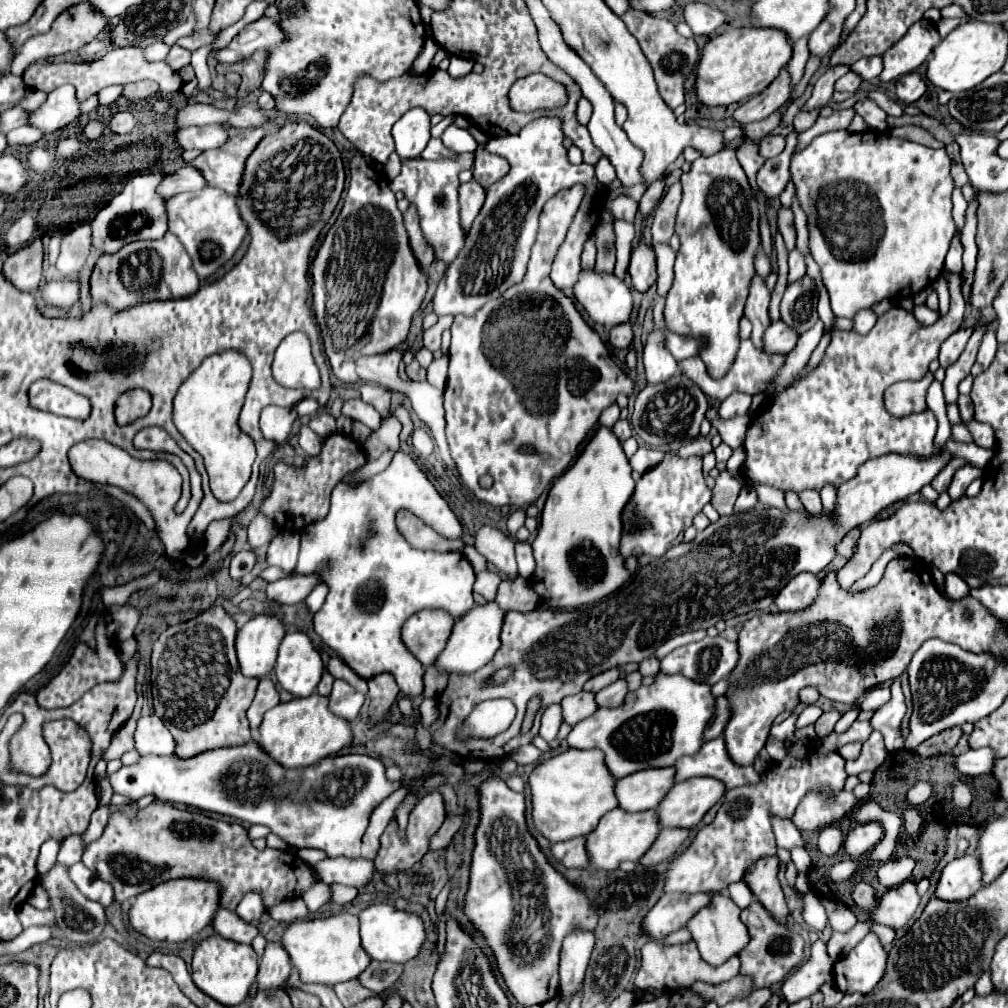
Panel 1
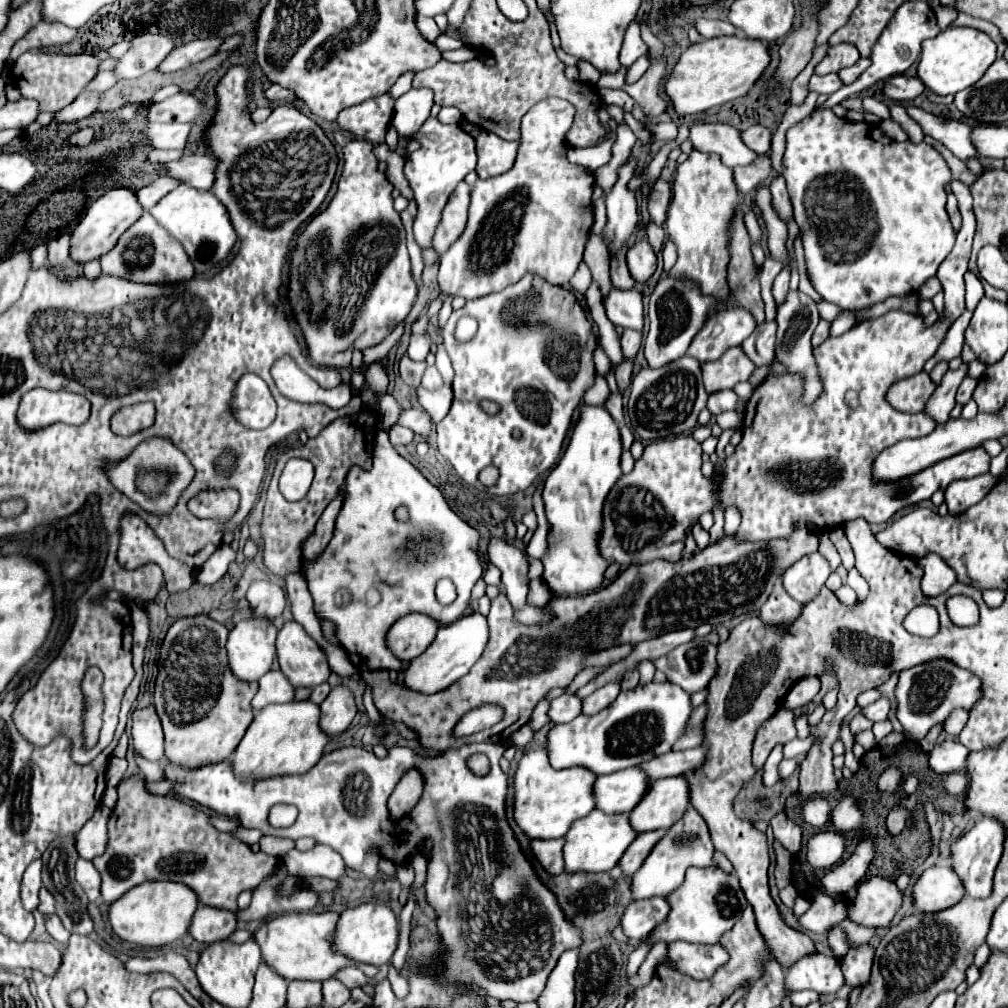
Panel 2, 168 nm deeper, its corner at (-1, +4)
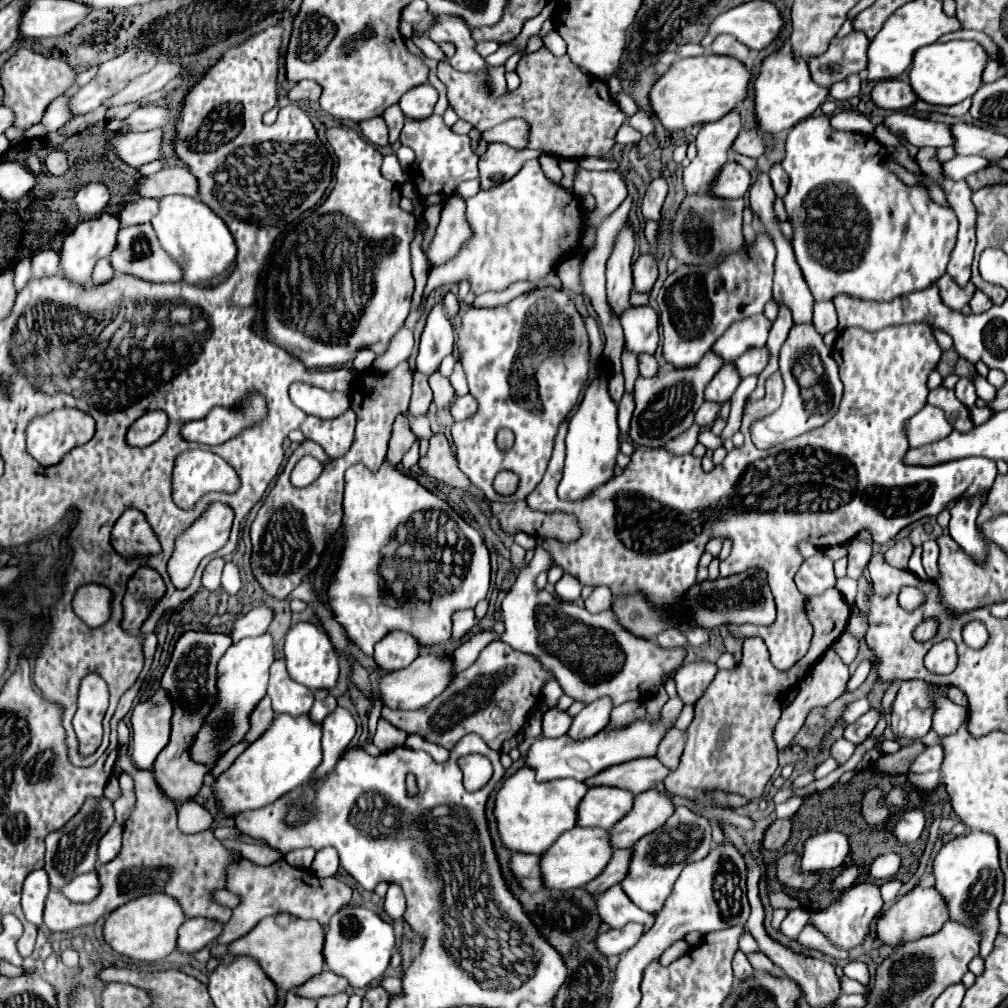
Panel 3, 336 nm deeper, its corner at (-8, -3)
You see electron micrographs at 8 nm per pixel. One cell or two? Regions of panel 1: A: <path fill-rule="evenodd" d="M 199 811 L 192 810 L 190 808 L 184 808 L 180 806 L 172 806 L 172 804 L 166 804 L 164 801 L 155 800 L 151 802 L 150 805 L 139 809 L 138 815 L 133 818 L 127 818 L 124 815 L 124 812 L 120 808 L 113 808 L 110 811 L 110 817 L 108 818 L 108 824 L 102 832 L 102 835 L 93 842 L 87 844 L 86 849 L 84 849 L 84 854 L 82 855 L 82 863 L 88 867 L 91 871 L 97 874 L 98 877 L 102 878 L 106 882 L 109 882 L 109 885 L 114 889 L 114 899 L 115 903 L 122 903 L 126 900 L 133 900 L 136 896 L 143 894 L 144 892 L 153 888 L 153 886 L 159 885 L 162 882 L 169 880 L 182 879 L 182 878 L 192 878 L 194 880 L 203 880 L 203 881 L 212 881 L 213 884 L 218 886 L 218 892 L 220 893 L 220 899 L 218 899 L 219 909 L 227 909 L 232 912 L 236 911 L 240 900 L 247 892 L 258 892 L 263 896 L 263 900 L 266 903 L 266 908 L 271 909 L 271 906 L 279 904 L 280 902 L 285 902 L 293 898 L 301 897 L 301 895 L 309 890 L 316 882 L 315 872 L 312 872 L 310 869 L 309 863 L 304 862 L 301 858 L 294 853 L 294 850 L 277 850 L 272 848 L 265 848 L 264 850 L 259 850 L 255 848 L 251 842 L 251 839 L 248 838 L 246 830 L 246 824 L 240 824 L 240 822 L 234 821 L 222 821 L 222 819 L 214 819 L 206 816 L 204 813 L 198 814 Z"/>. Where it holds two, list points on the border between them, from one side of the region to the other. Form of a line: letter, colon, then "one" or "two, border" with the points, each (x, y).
A: one

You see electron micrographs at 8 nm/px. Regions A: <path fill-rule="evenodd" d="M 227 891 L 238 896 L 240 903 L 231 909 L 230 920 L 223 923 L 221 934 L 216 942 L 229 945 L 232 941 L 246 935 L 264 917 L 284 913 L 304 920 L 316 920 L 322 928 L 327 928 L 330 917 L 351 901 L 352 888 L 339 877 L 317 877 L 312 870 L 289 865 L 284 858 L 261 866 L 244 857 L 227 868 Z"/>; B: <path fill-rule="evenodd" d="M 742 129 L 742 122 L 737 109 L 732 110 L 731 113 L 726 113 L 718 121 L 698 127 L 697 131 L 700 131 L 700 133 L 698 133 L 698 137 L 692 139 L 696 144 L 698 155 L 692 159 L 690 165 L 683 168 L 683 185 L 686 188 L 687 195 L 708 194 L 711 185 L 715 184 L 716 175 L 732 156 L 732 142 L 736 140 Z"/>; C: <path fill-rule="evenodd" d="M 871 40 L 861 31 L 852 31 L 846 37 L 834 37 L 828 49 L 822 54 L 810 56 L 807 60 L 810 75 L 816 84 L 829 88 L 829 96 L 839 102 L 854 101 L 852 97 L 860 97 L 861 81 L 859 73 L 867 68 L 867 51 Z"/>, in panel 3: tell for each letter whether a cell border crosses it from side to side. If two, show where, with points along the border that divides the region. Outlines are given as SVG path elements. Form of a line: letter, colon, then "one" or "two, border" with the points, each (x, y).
A: one
B: one
C: two, border (857, 74), (848, 75), (829, 88)

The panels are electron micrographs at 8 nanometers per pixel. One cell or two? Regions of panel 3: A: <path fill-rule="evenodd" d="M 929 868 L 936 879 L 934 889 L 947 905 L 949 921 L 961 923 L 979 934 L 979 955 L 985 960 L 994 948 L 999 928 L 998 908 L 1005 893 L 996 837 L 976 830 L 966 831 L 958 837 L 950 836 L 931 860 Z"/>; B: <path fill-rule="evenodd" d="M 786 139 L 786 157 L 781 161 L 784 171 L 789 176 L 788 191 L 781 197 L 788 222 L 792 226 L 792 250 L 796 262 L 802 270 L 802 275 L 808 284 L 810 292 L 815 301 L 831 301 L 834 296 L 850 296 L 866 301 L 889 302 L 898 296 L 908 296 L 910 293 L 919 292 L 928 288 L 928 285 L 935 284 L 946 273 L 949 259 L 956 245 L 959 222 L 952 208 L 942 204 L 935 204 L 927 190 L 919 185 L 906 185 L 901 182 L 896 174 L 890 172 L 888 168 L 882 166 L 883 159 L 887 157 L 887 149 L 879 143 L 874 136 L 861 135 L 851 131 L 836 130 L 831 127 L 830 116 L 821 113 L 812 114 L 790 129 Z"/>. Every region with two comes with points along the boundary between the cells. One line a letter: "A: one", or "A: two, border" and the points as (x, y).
A: one
B: one

